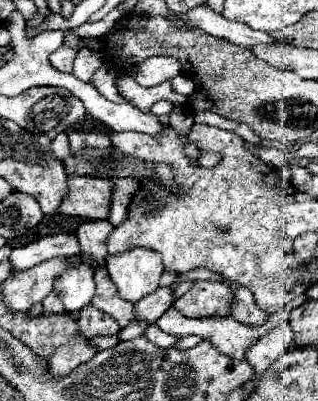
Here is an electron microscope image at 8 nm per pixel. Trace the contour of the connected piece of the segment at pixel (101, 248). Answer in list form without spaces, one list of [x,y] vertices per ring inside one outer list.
[[[88,221],[88,223],[82,223],[80,229],[76,231],[81,252],[92,257],[96,267],[104,267],[104,261],[108,255],[106,239],[110,231],[112,231],[112,225],[108,221]]]

